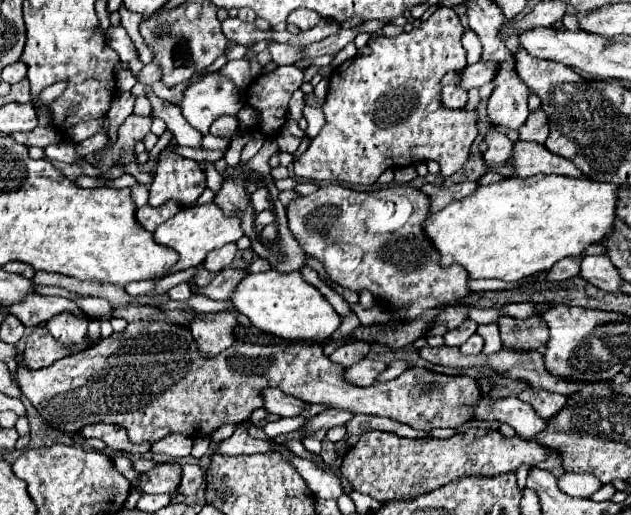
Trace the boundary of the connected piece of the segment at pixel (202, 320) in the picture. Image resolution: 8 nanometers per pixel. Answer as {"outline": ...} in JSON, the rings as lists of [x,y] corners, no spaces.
{"outline":[[[215,311],[215,313],[197,313],[191,321],[191,333],[199,343],[199,349],[213,357],[235,341],[237,327],[237,311]]]}

